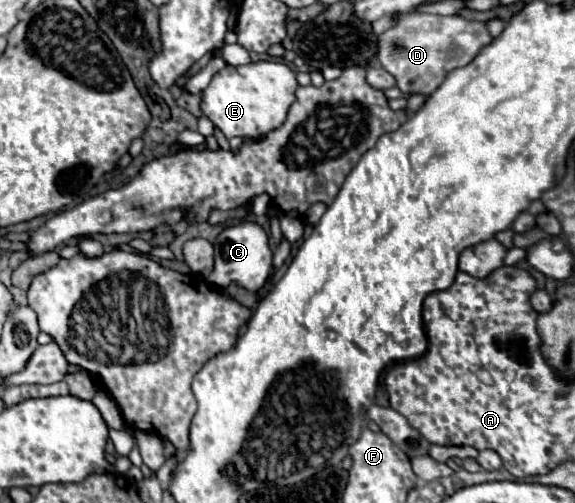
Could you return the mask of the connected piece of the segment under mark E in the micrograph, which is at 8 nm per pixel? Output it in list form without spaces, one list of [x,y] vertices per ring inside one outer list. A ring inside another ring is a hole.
[[[251,61],[247,65],[225,65],[217,71],[211,83],[201,93],[201,111],[211,119],[227,139],[243,137],[257,139],[277,129],[295,99],[297,79],[285,63],[275,61]]]

